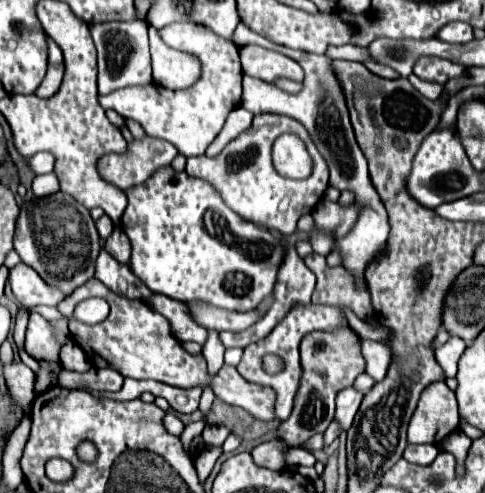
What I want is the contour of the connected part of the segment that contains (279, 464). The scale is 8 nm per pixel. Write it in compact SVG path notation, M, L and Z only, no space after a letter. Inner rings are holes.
M270 440L270 442L264 442L264 444L256 446L252 450L254 464L270 468L270 470L284 470L286 468L284 448L286 448L286 444L278 442L278 440Z

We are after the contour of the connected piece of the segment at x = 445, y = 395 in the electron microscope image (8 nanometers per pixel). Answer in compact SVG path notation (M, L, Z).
M434 382L420 396L408 426L408 444L440 444L458 428L458 422L454 392L444 382Z

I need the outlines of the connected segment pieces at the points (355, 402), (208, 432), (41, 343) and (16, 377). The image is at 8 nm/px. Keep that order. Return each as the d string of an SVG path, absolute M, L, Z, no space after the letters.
M352 386L338 392L336 396L336 412L334 412L334 420L340 424L340 430L346 432L352 426L352 420L360 408L362 402L362 394L356 392Z
M206 426L202 432L202 438L206 442L206 446L222 446L224 440L228 438L228 430L224 426Z
M30 313L26 330L26 352L32 358L60 362L60 344L54 340L50 324L38 313Z
M12 362L4 366L4 380L8 394L16 400L16 404L22 408L24 414L30 414L30 406L34 400L34 372L22 364L22 362Z

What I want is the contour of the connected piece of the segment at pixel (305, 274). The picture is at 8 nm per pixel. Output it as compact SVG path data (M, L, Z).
M286 248L286 254L282 258L282 266L278 270L278 278L274 284L274 302L270 304L268 312L254 324L254 328L246 328L246 332L220 332L220 342L224 344L224 348L246 348L248 344L262 340L264 336L270 334L270 330L274 328L274 324L278 324L278 320L282 320L282 316L286 316L286 312L294 306L294 304L308 304L310 296L314 292L314 284L316 284L316 276L314 272L310 272L306 268L306 264L302 262L302 258L296 254L294 248Z

